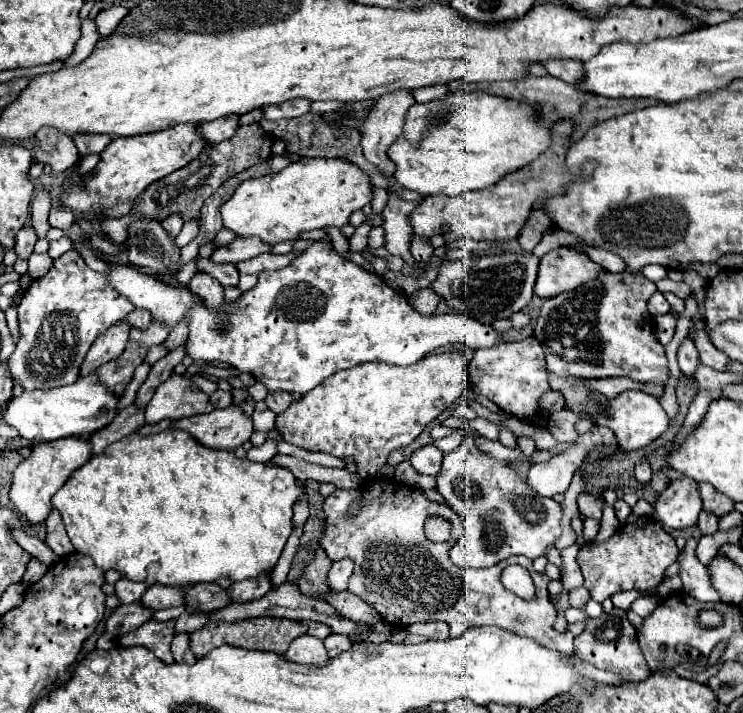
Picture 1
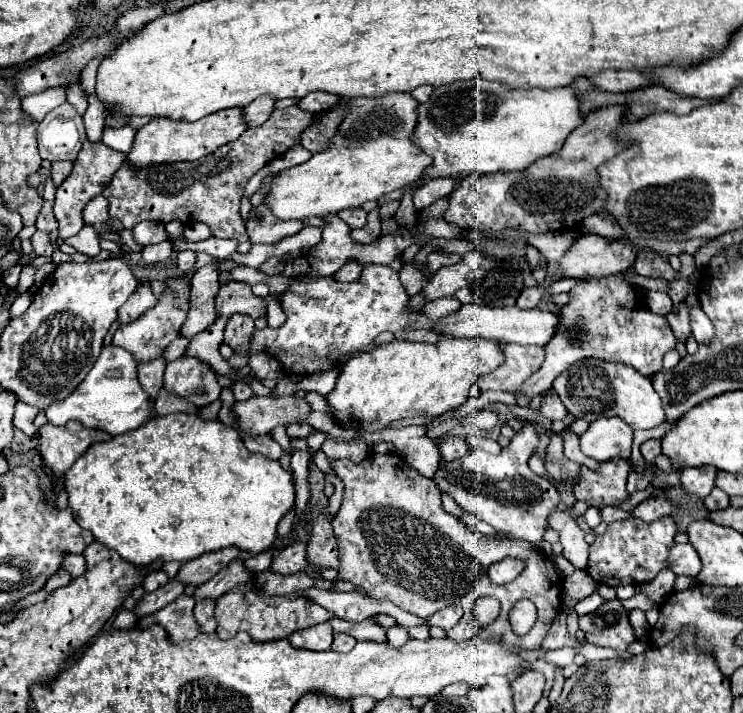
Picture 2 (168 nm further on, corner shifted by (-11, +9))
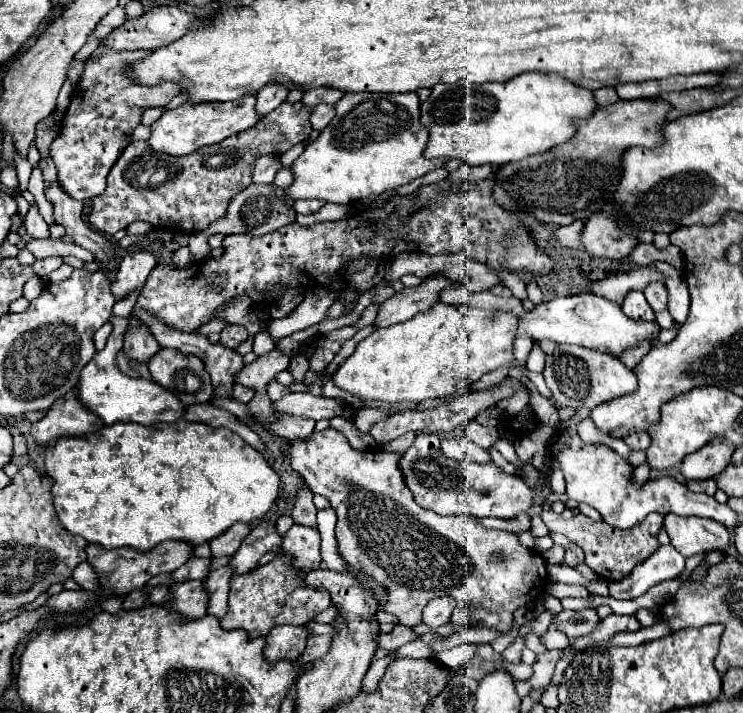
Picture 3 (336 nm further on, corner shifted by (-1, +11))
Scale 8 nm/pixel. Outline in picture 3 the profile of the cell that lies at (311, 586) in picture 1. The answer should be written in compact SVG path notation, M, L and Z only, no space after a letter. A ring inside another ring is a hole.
M301 485L299 493L297 493L297 501L295 501L295 509L293 509L293 519L295 523L301 523L301 525L311 525L315 527L317 523L317 509L313 505L313 491L307 487L307 485Z

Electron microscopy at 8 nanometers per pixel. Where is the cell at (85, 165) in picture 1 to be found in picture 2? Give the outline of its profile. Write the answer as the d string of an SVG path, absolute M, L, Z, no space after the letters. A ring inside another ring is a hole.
M119 127L119 129L105 129L103 131L103 143L107 147L123 151L123 153L129 153L133 137L135 137L135 129L131 129L131 127Z

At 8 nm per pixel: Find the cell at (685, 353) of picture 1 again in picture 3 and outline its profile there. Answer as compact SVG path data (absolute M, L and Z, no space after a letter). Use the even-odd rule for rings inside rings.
M659 281L649 283L643 293L645 293L645 297L649 299L649 305L651 305L655 311L667 309L667 291L665 291L663 283L659 283Z

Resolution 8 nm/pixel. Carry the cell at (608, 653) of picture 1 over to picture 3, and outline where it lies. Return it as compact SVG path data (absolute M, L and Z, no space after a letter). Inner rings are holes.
M581 609L581 611L561 611L559 615L553 617L555 627L565 633L569 639L577 639L583 637L587 633L591 633L597 623L599 623L599 615L595 609Z

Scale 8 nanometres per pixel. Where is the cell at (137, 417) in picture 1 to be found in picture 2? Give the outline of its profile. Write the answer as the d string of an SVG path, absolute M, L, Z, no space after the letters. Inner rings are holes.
M157 357L151 363L141 363L139 365L139 383L151 397L151 403L155 403L161 387L163 387L163 371L165 371L165 359Z

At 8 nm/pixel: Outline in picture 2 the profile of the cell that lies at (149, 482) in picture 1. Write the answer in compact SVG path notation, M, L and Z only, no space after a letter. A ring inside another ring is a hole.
M173 413L173 415L165 415L165 417L157 415L155 419L147 421L143 427L137 427L135 431L127 431L123 435L115 435L111 441L91 445L87 449L87 453L81 455L73 463L73 467L65 473L65 491L69 495L69 507L75 515L75 521L83 529L89 529L99 543L115 549L119 555L123 555L123 559L127 559L129 563L135 563L135 565L151 565L157 559L191 561L191 559L197 559L205 553L213 553L213 551L219 551L225 547L237 547L239 551L249 553L249 555L263 553L263 551L271 549L271 545L275 543L277 525L291 511L293 501L295 501L293 477L289 471L285 471L281 467L279 461L271 461L271 459L265 459L261 453L247 451L239 433L235 429L231 429L229 425L225 425L223 421L219 421L219 419L203 421L191 413Z

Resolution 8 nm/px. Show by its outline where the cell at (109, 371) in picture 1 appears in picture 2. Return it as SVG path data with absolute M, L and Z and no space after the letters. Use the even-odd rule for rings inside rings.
M183 275L177 277L169 277L167 281L167 293L163 297L159 297L157 307L145 311L135 323L119 327L117 333L113 335L113 345L115 347L123 347L127 351L131 351L131 355L135 357L137 363L147 363L155 357L159 357L163 353L163 349L179 337L179 329L187 317L189 311L189 281Z

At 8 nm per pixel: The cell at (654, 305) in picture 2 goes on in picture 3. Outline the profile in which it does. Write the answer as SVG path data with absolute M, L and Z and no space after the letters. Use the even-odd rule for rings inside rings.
M629 291L625 301L621 303L621 309L629 319L641 319L641 321L653 321L655 319L653 309L649 307L649 303L641 291Z

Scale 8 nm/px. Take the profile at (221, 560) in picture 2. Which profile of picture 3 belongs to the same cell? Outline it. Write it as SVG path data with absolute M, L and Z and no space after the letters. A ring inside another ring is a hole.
M231 525L229 531L225 531L221 537L215 537L209 545L211 545L211 551L213 551L213 557L221 557L221 555L233 555L241 541L245 539L245 535L249 535L251 527L249 525Z

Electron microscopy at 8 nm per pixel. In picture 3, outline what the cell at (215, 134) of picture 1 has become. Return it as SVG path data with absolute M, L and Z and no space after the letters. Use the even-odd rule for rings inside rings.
M265 85L261 93L257 93L257 113L267 115L273 109L277 109L281 103L285 103L289 89L285 85Z

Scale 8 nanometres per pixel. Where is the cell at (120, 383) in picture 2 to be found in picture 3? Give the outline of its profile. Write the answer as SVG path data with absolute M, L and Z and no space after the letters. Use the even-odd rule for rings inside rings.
M111 315L113 331L107 339L107 345L103 351L95 353L95 357L83 367L81 379L79 379L79 397L81 403L99 415L105 425L113 425L117 421L123 423L141 423L141 425L157 425L157 423L177 423L177 419L183 419L187 405L169 393L165 387L157 385L149 379L131 379L125 377L117 363L115 355L123 347L123 331L127 329L127 317L115 317Z

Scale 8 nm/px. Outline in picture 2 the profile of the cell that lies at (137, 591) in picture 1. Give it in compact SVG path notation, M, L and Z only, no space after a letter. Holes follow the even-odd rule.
M151 571L143 581L143 589L145 589L145 593L151 593L151 591L155 591L157 587L161 587L167 581L169 581L169 577L167 577L165 571Z

